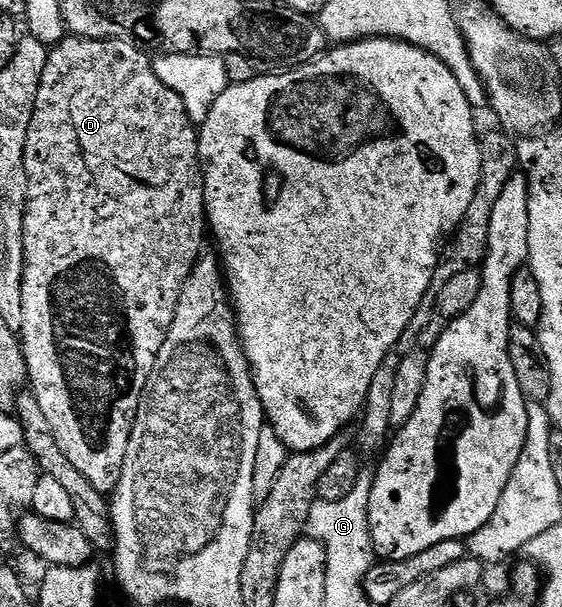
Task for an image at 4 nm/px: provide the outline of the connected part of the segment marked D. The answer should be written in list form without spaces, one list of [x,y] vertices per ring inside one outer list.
[[[68,34],[49,51],[46,70],[42,70],[42,82],[38,86],[38,98],[26,138],[26,174],[28,201],[24,211],[22,326],[18,335],[28,367],[30,390],[38,398],[38,406],[42,406],[46,422],[50,422],[50,430],[54,430],[54,438],[58,438],[62,454],[70,458],[71,464],[93,484],[94,490],[111,494],[116,491],[120,480],[120,468],[130,446],[140,399],[162,350],[162,342],[166,342],[166,334],[174,322],[178,298],[205,251],[204,166],[200,158],[198,128],[192,122],[183,98],[158,78],[153,61],[143,47],[123,38],[91,40],[86,36]]]

